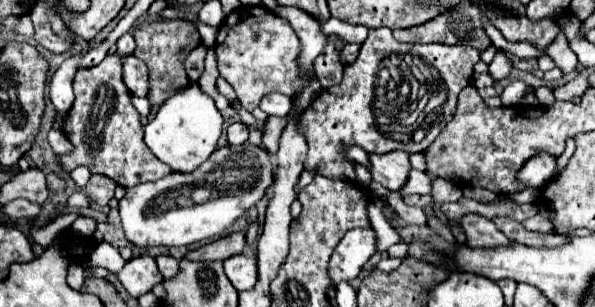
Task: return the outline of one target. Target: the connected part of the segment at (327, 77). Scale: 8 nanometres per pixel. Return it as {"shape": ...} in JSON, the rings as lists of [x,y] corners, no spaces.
{"shape":[[[340,40],[338,44],[330,44],[330,46],[326,46],[326,52],[322,52],[322,56],[318,56],[314,70],[318,72],[318,80],[320,80],[322,88],[330,88],[330,84],[338,84],[342,80],[338,52],[344,44],[346,44],[344,40]]]}

